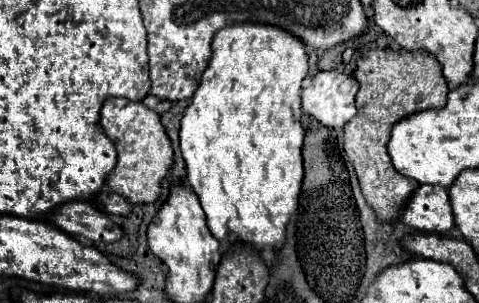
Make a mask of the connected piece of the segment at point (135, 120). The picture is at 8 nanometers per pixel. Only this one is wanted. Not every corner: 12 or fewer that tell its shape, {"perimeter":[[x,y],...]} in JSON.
{"perimeter":[[110,97],[102,129],[118,151],[108,187],[154,203],[174,167],[160,115]]}

